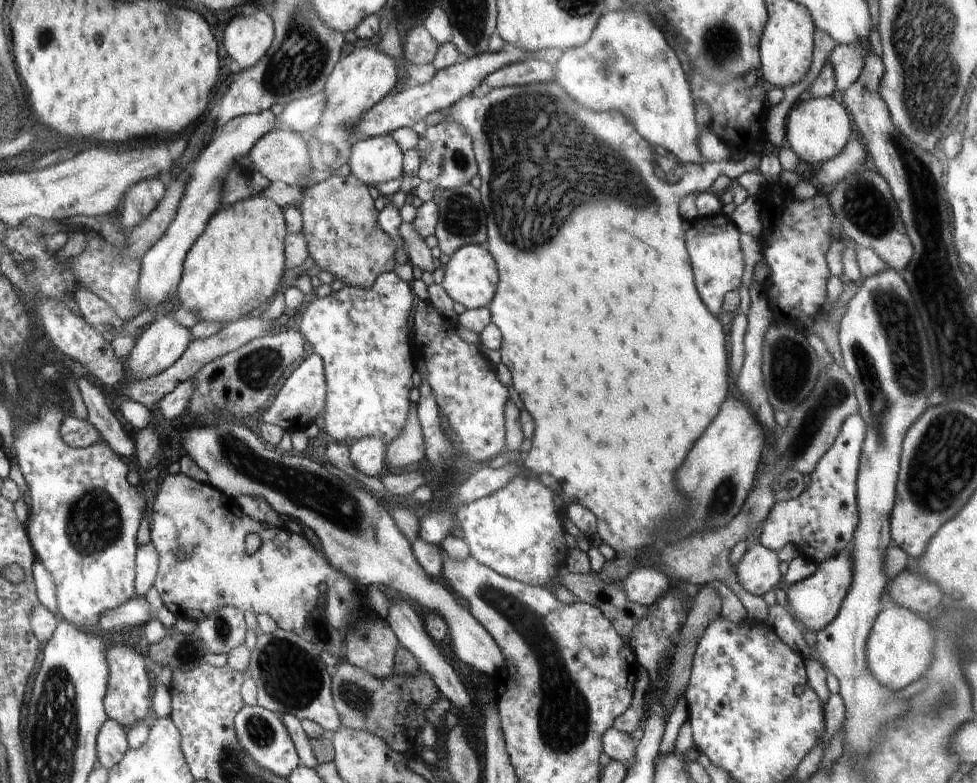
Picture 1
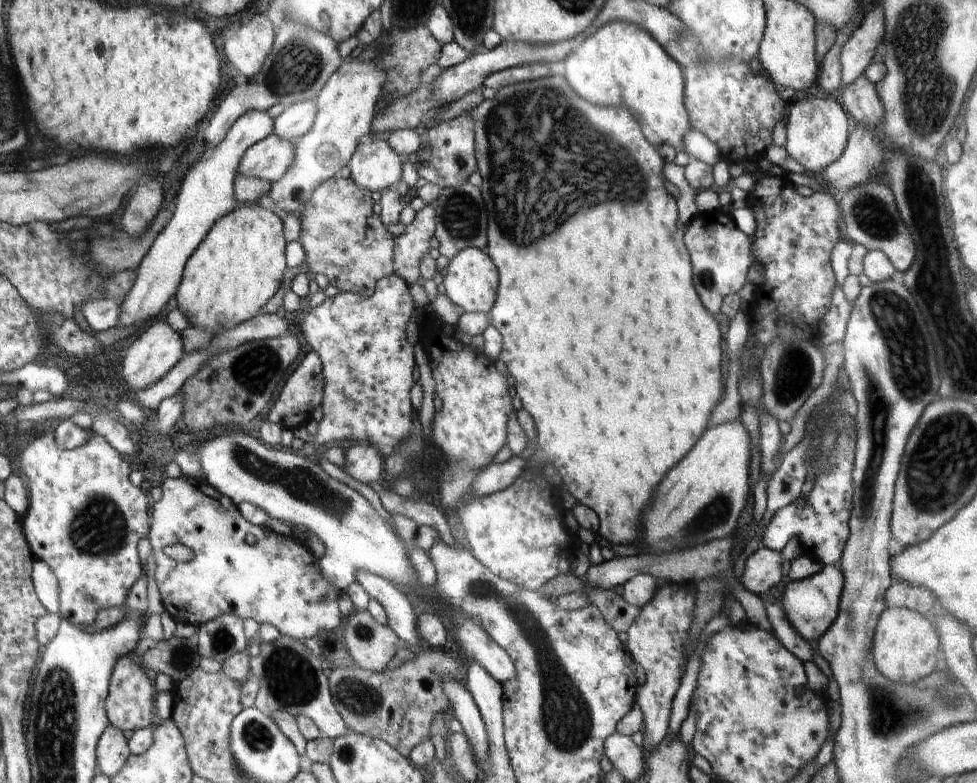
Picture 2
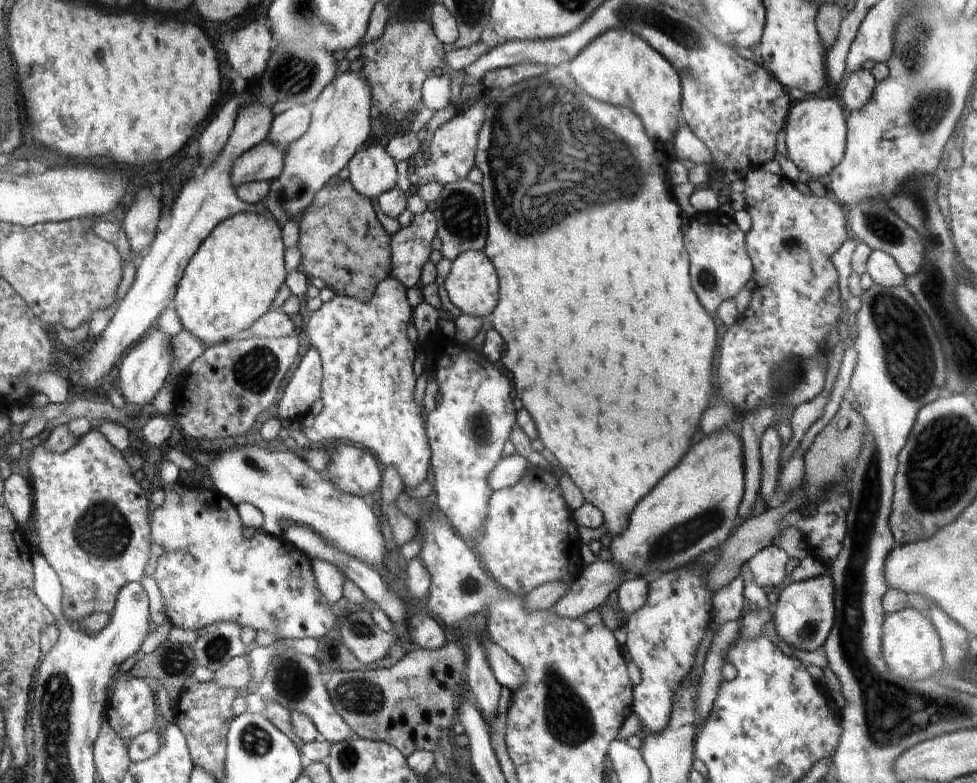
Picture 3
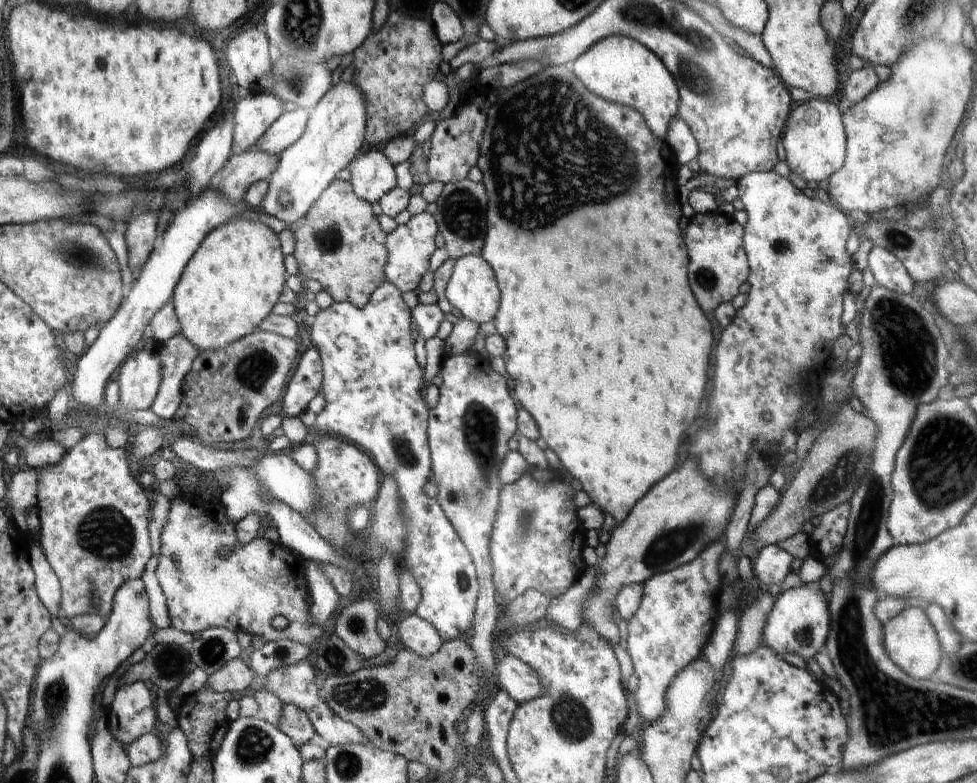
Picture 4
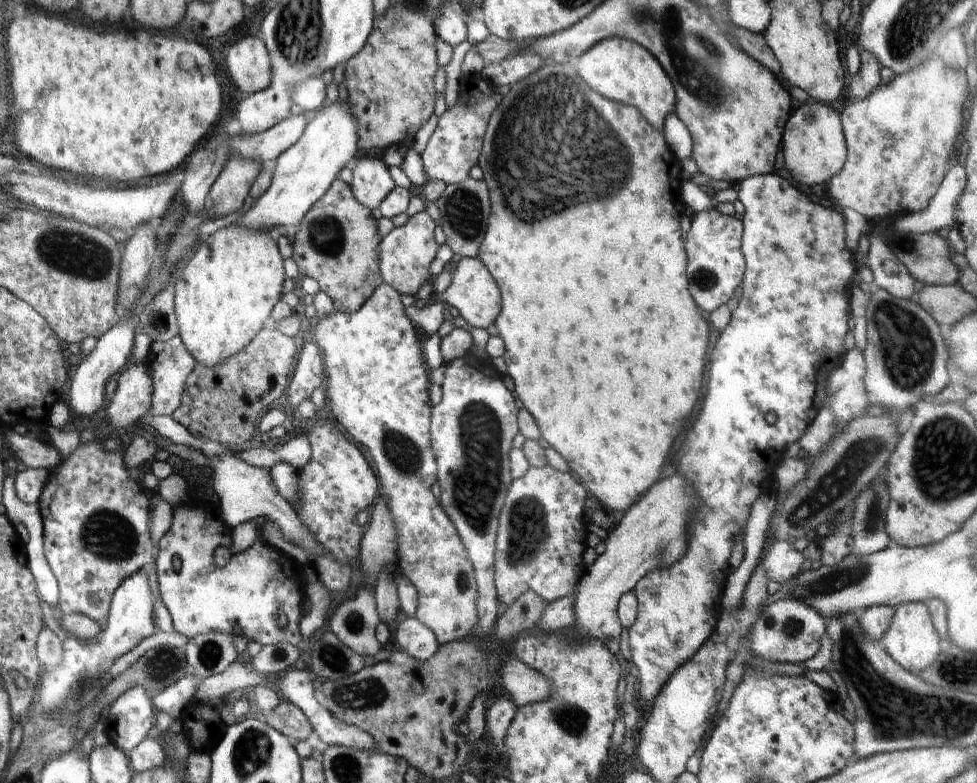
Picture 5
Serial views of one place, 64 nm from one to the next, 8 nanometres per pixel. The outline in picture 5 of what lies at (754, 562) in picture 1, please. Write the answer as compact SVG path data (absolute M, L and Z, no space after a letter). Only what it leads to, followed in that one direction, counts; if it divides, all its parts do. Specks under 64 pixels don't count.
M788 541L772 542L762 558L765 578L778 584L784 584L798 574L802 563L802 552L797 552Z

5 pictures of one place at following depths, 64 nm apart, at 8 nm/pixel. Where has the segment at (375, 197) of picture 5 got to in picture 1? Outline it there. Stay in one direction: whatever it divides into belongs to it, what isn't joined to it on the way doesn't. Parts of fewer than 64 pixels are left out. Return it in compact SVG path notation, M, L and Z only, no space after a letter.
M392 135L373 136L353 141L347 163L350 166L351 173L356 176L360 182L371 187L402 176L407 169L407 167L402 164L403 156L404 152L402 152L402 148L396 144L396 140L392 138Z

